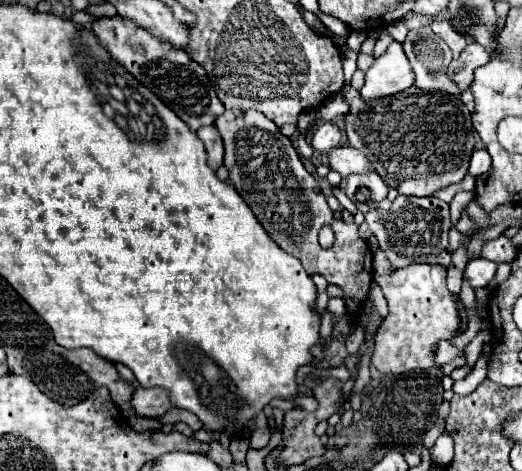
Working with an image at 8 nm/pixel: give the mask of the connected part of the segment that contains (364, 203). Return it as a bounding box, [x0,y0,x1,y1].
[338,173,388,213]

